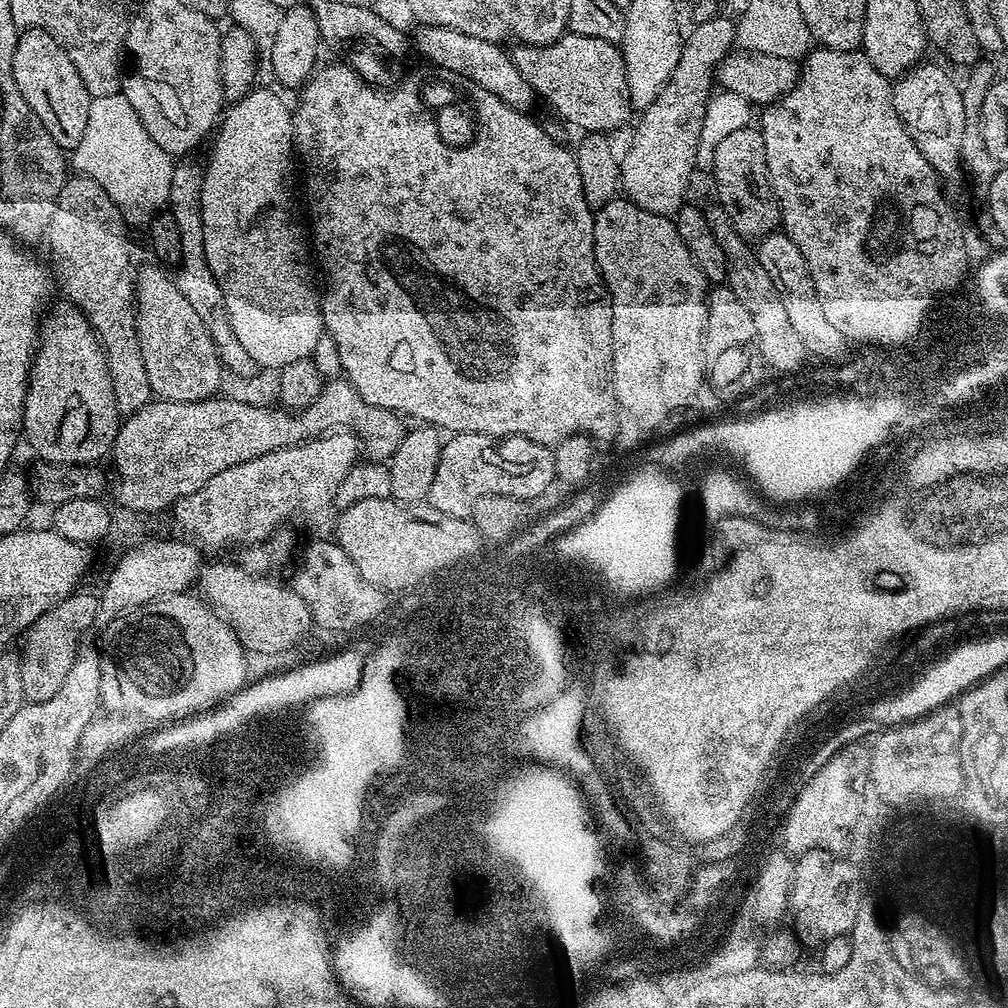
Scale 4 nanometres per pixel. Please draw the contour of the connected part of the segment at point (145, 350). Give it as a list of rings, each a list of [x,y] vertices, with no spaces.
[[[159,263],[144,264],[134,272],[134,319],[142,362],[150,377],[153,397],[174,402],[198,402],[217,395],[226,377],[216,343],[210,338],[194,306],[186,302],[175,279]]]

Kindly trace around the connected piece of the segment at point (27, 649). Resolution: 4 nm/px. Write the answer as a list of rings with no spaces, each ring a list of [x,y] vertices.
[[[84,591],[73,592],[71,596],[58,601],[50,610],[43,612],[23,637],[24,649],[19,649],[18,655],[25,701],[41,704],[54,698],[54,694],[58,694],[62,682],[66,679],[66,673],[74,664],[74,658],[82,644],[80,639],[83,638],[84,631],[92,623],[97,623],[100,615],[99,595],[91,596],[90,593]]]

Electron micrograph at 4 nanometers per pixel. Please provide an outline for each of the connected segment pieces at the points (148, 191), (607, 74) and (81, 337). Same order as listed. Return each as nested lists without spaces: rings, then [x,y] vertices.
[[[123,94],[92,97],[86,131],[76,148],[71,149],[70,164],[81,176],[89,176],[116,204],[129,225],[147,225],[168,204],[173,157],[142,126],[142,118]]]
[[[568,32],[549,44],[516,44],[513,49],[511,49],[510,55],[514,66],[518,66],[518,72],[526,78],[533,93],[539,99],[541,96],[562,119],[569,120],[574,127],[584,128],[582,130],[585,133],[612,134],[615,128],[620,128],[628,119],[630,119],[629,121],[633,119],[634,109],[628,89],[624,54],[613,41],[602,38],[586,38],[582,34]]]
[[[71,302],[56,304],[52,309],[47,309],[46,315],[38,324],[38,343],[34,349],[32,357],[32,367],[28,369],[28,389],[24,399],[24,427],[23,435],[28,435],[28,444],[37,452],[41,461],[49,464],[96,464],[100,459],[107,457],[112,451],[112,443],[116,440],[116,431],[120,429],[122,423],[122,414],[116,409],[114,402],[114,386],[110,382],[110,370],[104,357],[104,347],[101,346],[100,340],[96,337],[96,331],[90,326],[90,322],[84,316],[84,313]]]

